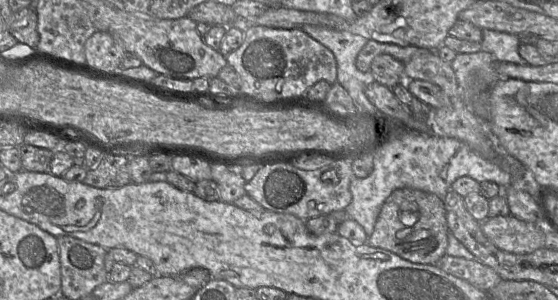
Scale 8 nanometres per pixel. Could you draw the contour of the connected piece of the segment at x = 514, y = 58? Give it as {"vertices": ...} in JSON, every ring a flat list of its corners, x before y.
{"vertices":[[482,29,481,48,483,51,492,54,498,62,527,65,519,55,520,44,518,35]]}

